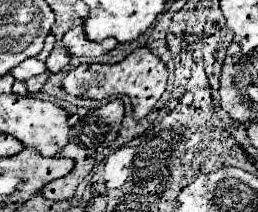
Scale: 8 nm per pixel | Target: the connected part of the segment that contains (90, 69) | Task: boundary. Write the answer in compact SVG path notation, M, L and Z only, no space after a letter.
M147 46L133 50L127 58L123 58L117 64L81 64L73 68L67 78L63 80L63 88L71 96L83 96L83 98L109 98L115 94L127 94L133 104L133 116L141 120L147 116L167 86L167 66L163 66L163 60L159 60Z

